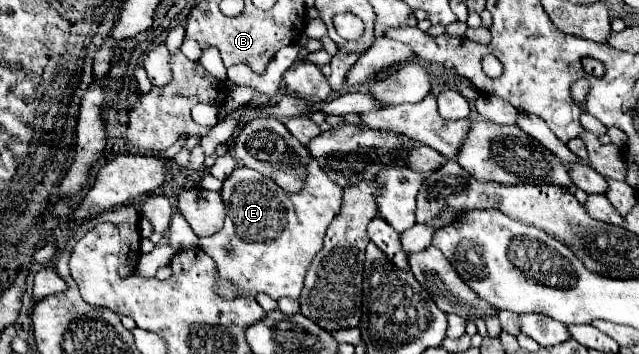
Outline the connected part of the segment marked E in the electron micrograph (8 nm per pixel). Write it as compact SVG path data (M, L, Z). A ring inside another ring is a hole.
M312 160L306 186L298 194L288 194L260 172L246 166L238 166L232 172L232 176L224 180L220 196L226 206L226 222L224 228L212 236L212 254L210 254L218 270L216 294L224 296L226 300L232 300L234 294L256 296L260 292L268 294L274 300L280 300L282 296L298 298L304 286L304 274L312 258L320 252L324 244L324 232L332 218L336 216L336 212L340 210L342 186L332 182L316 160Z

